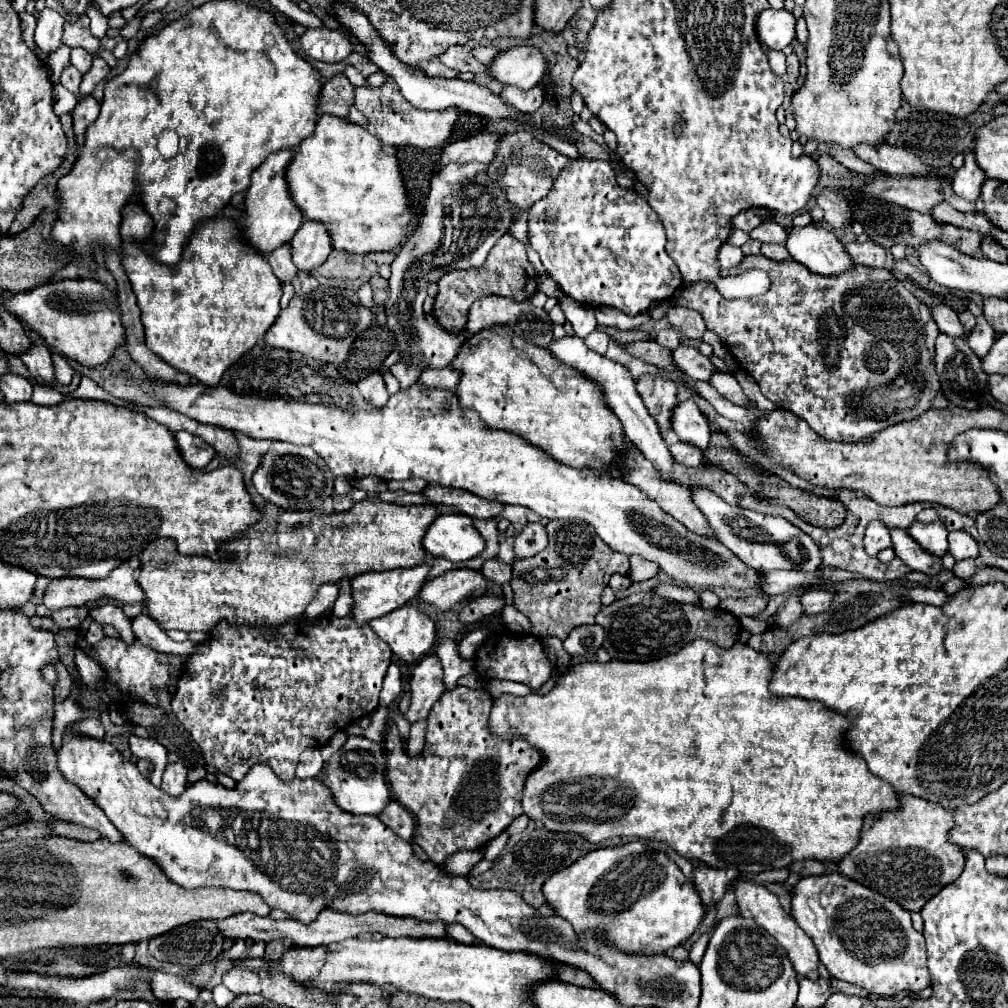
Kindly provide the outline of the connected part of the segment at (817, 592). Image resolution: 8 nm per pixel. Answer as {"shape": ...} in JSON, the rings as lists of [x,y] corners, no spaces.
{"shape":[[[812,588],[802,594],[802,604],[804,604],[804,614],[820,614],[830,608],[834,600],[836,590],[824,590],[824,588]]]}

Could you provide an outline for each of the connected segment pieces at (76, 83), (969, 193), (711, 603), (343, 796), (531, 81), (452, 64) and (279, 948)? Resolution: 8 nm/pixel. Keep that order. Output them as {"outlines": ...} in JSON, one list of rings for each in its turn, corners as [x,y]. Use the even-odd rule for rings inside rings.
{"outlines":[[[[68,64],[62,74],[60,74],[60,84],[64,88],[68,88],[70,92],[78,94],[78,88],[80,88],[80,82],[82,82],[82,72],[78,72],[72,64]]],[[[968,152],[964,156],[964,166],[952,178],[952,188],[960,198],[976,202],[980,198],[980,188],[982,188],[984,180],[986,180],[986,174],[978,166],[974,152]]],[[[702,590],[702,592],[698,594],[698,604],[700,604],[702,608],[718,608],[720,600],[718,600],[718,596],[716,596],[714,592]]],[[[348,736],[346,744],[326,762],[326,774],[322,784],[330,790],[338,808],[350,814],[378,814],[390,802],[390,790],[384,778],[386,752],[380,744],[374,744],[362,736]]],[[[518,46],[502,52],[490,64],[490,74],[504,86],[514,84],[522,90],[530,90],[548,76],[548,60],[536,46]]],[[[450,46],[442,56],[440,62],[456,72],[472,72],[472,74],[488,74],[488,64],[478,62],[472,56],[470,46]]],[[[278,938],[278,940],[270,940],[266,942],[266,952],[264,952],[264,960],[266,962],[278,962],[282,958],[282,954],[290,948],[296,948],[296,944],[292,942],[292,938]]]]}

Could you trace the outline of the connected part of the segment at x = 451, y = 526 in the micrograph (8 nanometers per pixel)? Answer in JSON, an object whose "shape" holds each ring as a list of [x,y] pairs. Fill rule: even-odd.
{"shape":[[[448,512],[440,514],[428,526],[422,546],[432,556],[442,556],[454,564],[460,564],[480,554],[484,550],[484,540],[472,526],[472,518]]]}

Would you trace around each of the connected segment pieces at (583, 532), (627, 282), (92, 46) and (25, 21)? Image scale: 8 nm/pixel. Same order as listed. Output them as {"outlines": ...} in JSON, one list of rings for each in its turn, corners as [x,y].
{"outlines":[[[[550,520],[548,546],[528,560],[512,564],[514,606],[532,622],[538,638],[556,636],[564,640],[568,632],[582,624],[594,624],[600,610],[600,594],[608,586],[612,574],[628,574],[630,562],[626,554],[614,552],[604,540],[582,520]]],[[[572,160],[564,166],[552,190],[528,210],[528,242],[560,290],[588,306],[612,306],[626,316],[636,316],[682,286],[680,272],[664,250],[666,234],[660,218],[636,190],[618,186],[612,166],[604,160]]],[[[84,14],[76,22],[64,22],[64,32],[62,32],[62,44],[68,48],[84,48],[90,54],[98,54],[100,42],[90,34],[88,28],[88,16]]],[[[20,14],[20,28],[22,28],[22,40],[34,48],[34,26],[36,26],[36,18],[32,14]]]]}

